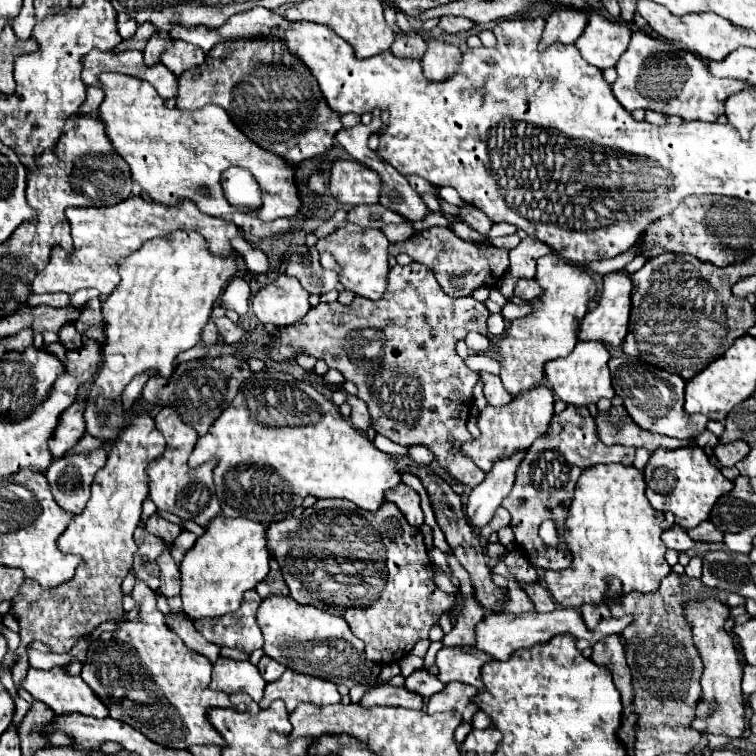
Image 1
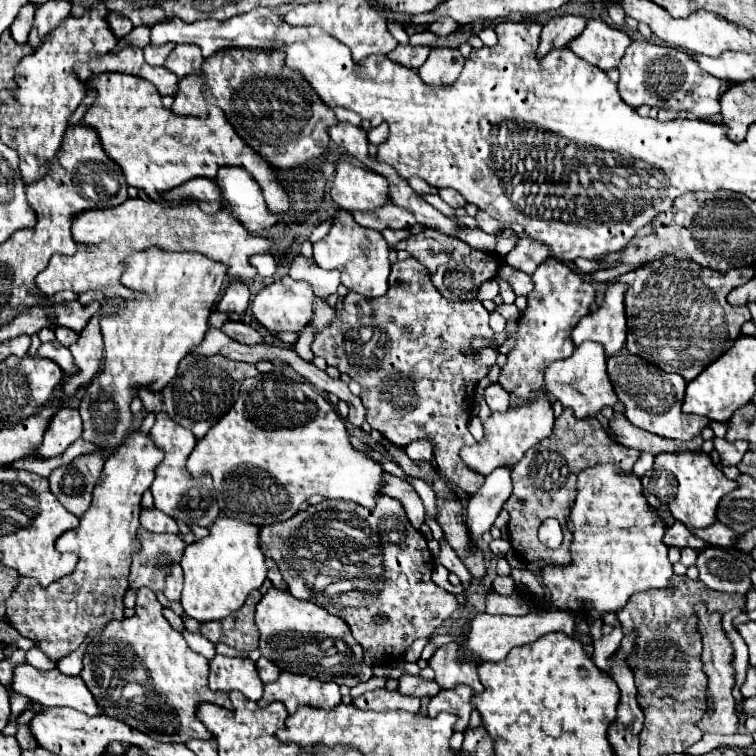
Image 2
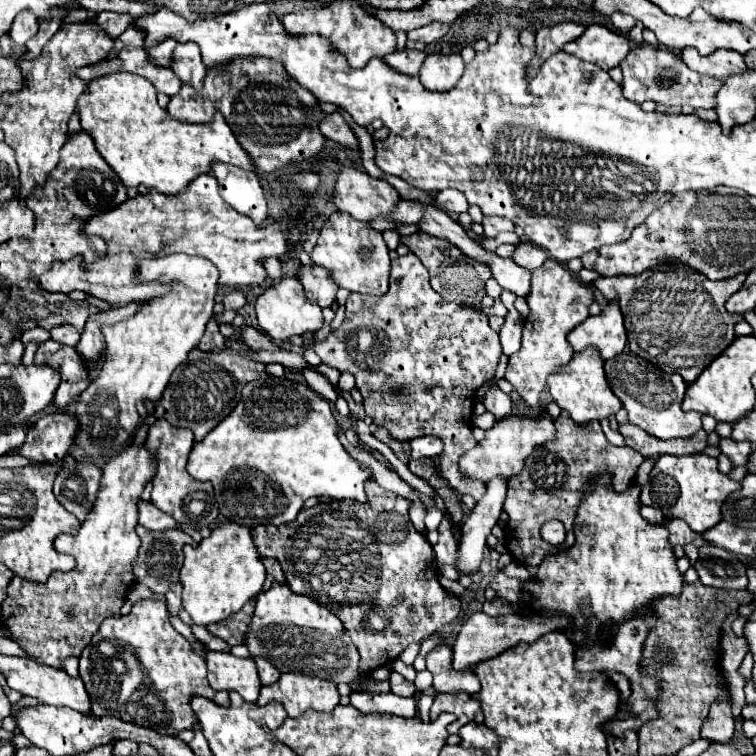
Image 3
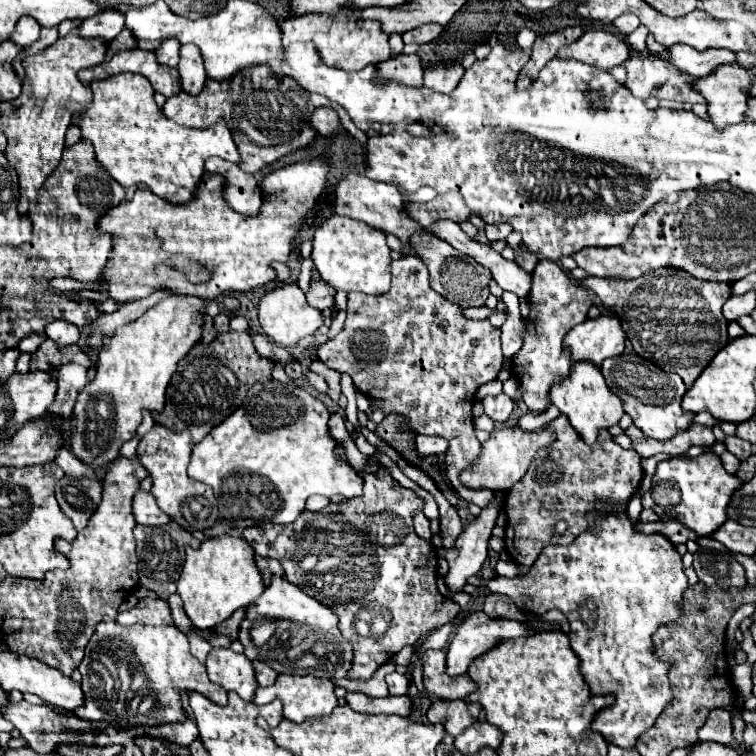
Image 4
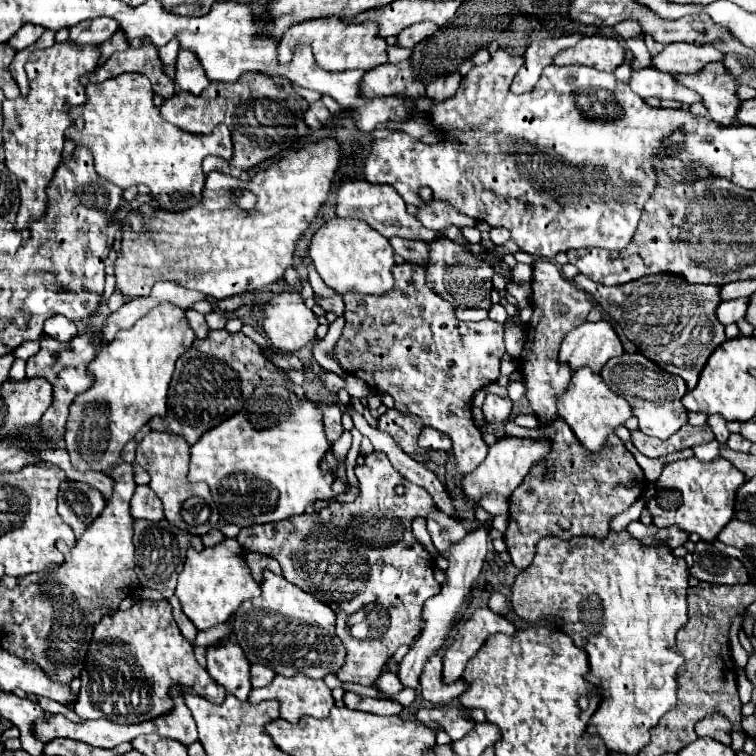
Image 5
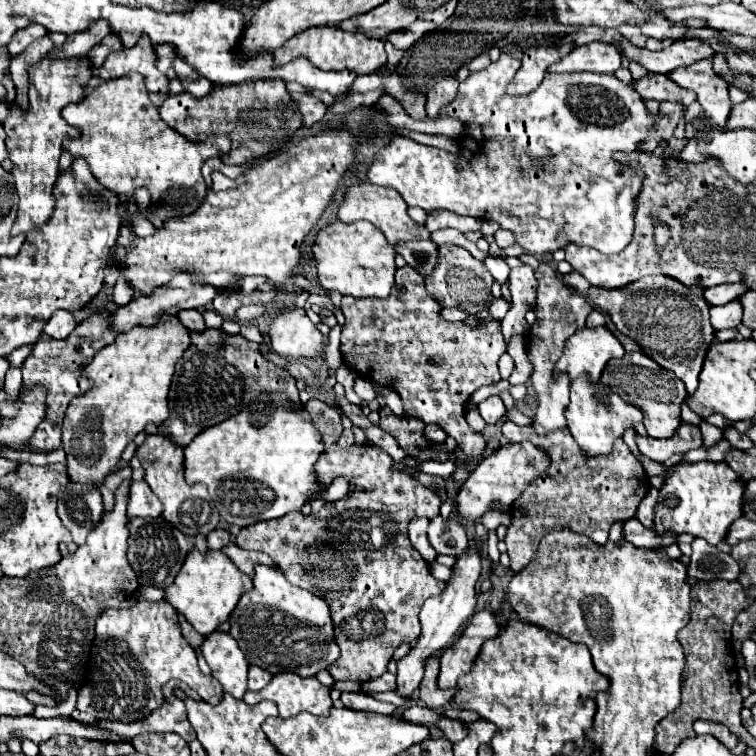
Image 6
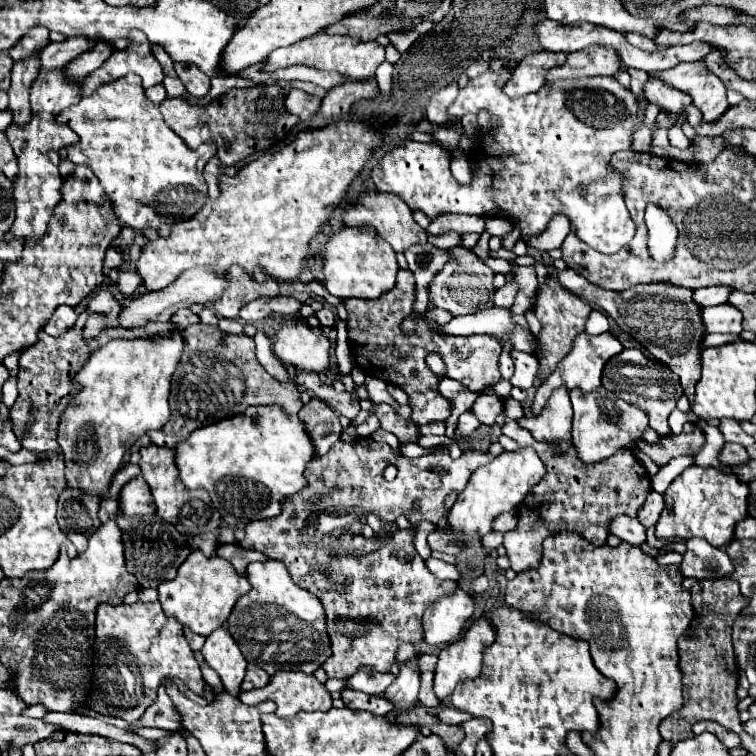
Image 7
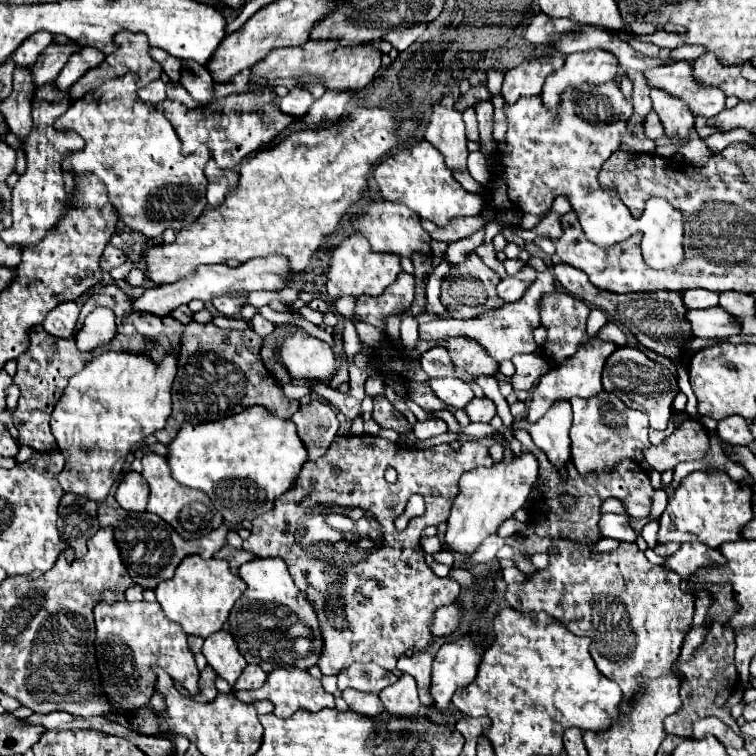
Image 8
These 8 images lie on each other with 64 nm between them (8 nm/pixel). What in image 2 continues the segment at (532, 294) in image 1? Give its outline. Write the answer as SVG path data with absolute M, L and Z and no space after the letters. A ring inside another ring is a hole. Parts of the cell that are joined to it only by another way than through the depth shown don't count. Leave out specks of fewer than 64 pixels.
M502 262L502 266L500 266L498 278L508 280L508 282L514 286L514 294L516 294L516 296L528 296L528 294L534 290L534 284L532 284L532 280L530 280L528 274L518 272L518 270L512 270L512 268L510 268L508 264L504 264L504 262Z

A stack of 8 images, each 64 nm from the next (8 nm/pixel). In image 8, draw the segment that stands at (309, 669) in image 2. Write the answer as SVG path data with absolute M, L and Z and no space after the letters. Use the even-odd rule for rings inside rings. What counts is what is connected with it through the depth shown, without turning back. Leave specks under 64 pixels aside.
M254 558L240 566L240 576L248 584L244 596L250 606L238 606L230 612L228 630L246 662L260 666L264 672L272 672L276 668L308 670L316 666L324 648L318 616L306 594L294 586L284 560Z

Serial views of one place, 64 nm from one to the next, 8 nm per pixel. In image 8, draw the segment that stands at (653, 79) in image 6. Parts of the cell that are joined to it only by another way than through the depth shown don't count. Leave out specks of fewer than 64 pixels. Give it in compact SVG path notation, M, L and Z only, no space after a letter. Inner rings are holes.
M650 88L650 98L666 128L666 136L680 136L684 142L688 142L688 132L694 130L694 114L690 112L688 104L660 88Z

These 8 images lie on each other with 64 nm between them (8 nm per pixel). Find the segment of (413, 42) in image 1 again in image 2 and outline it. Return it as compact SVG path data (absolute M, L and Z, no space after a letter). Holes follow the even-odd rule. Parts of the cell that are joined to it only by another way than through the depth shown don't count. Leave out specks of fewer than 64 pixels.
M398 44L392 52L388 52L388 56L390 56L390 60L396 60L404 66L420 68L424 64L424 60L428 58L428 52L430 52L428 46L410 46L410 44L402 46L402 44Z

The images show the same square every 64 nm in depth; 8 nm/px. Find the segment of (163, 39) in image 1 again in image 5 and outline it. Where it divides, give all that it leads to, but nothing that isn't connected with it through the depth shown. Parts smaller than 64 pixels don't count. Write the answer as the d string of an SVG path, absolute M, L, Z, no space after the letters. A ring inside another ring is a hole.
M170 40L164 48L158 48L158 54L160 54L160 60L164 64L164 70L168 72L168 76L174 76L174 70L176 70L176 56L178 56L178 50L180 46L176 44L176 40Z

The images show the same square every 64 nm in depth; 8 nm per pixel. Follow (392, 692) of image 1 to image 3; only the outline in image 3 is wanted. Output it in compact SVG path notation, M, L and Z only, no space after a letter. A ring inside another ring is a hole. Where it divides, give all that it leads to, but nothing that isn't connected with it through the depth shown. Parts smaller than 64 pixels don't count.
M352 692L350 704L360 712L378 712L378 714L396 714L396 716L416 716L416 698L402 698L392 692L388 694L368 694Z

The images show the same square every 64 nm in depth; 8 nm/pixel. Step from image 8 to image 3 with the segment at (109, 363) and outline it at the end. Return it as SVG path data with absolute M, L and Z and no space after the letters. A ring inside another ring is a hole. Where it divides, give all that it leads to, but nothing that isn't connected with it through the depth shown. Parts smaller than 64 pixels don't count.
M168 254L162 258L140 260L136 268L136 284L160 282L168 284L170 292L148 300L138 312L118 324L102 326L106 336L106 352L100 374L80 394L76 402L76 418L80 420L80 434L76 446L86 450L94 462L104 462L112 450L120 450L140 424L136 412L138 400L160 400L172 372L198 346L218 290L218 268L202 258L188 254Z

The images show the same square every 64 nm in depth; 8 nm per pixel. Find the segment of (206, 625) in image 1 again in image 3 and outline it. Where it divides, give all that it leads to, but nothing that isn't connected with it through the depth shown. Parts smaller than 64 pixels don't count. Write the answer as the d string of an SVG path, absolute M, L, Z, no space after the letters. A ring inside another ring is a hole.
M252 598L248 604L244 604L244 608L240 612L228 616L228 620L222 620L220 624L208 624L206 626L208 632L212 636L222 638L230 646L244 644L244 638L246 638L246 632L248 632L248 624L250 624L252 614L254 614L254 604L256 604L256 600Z

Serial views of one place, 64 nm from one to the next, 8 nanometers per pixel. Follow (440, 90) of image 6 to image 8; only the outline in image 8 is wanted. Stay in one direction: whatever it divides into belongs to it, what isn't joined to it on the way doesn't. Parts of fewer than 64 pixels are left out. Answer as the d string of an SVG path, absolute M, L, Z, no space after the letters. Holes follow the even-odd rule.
M452 88L438 104L432 108L432 116L426 128L426 140L436 146L444 158L450 170L466 170L466 134L464 134L464 122L462 114L456 112L454 104L460 96L458 88Z

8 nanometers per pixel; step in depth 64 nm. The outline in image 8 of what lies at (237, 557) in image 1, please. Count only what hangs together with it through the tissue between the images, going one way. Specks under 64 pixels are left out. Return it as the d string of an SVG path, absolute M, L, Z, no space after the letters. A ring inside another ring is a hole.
M192 554L180 562L174 578L158 584L156 596L168 620L178 622L182 630L190 636L208 638L212 632L222 630L234 602L244 594L244 590L246 582L230 570L226 560L204 560L200 554Z

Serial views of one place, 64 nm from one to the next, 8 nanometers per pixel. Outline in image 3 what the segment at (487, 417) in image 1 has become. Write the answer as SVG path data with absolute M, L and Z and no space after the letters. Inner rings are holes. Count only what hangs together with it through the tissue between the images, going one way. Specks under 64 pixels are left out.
M544 408L530 416L518 414L518 416L500 418L494 422L492 428L486 430L484 440L478 442L476 448L472 448L470 452L464 452L460 456L460 470L464 472L464 476L476 478L482 482L488 482L492 476L504 476L508 480L510 476L516 476L516 472L520 472L526 456L530 456L530 452L536 446L540 446L540 442L552 440L552 436L556 436L554 420L548 416L548 412Z

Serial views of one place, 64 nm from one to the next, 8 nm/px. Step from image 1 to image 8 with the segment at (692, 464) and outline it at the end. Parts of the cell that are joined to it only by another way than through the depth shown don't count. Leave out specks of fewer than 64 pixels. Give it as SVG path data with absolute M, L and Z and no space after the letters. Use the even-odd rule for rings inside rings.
M698 470L690 472L680 486L674 490L674 496L668 498L668 508L660 516L658 542L666 544L670 540L686 538L686 532L704 540L712 548L720 548L724 542L740 540L740 528L754 518L752 514L752 488L740 482L734 482L724 472L718 470Z

